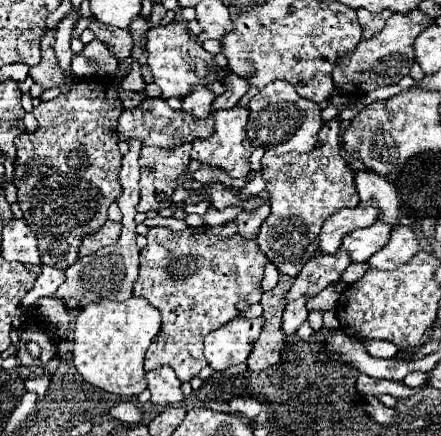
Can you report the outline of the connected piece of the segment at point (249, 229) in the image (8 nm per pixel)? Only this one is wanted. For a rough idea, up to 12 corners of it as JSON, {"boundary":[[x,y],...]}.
{"boundary":[[263,201],[259,209],[237,215],[239,233],[255,237],[271,207]]}

